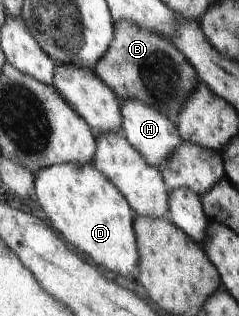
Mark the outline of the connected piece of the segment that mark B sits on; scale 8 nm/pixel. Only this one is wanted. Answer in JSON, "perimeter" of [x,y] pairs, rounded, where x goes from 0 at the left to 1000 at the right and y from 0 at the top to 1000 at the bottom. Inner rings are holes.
{"perimeter":[[[531,63],[481,82],[473,130],[389,222],[498,313],[586,313],[665,342],[736,396],[749,348],[841,256],[812,209],[745,158],[724,127]]]}

